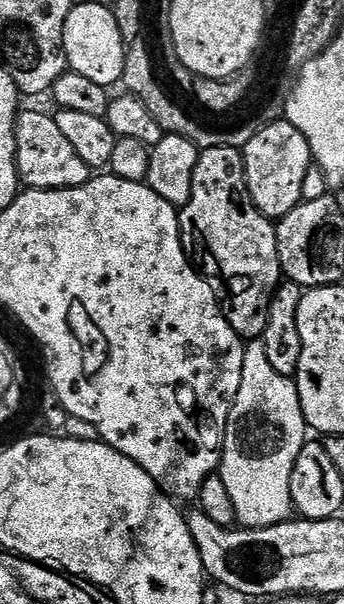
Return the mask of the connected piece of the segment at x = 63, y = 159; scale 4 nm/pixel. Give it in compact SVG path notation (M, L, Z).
M23 111L16 126L16 162L18 179L27 189L64 190L84 186L92 178L92 170L64 139L54 116L46 112Z

